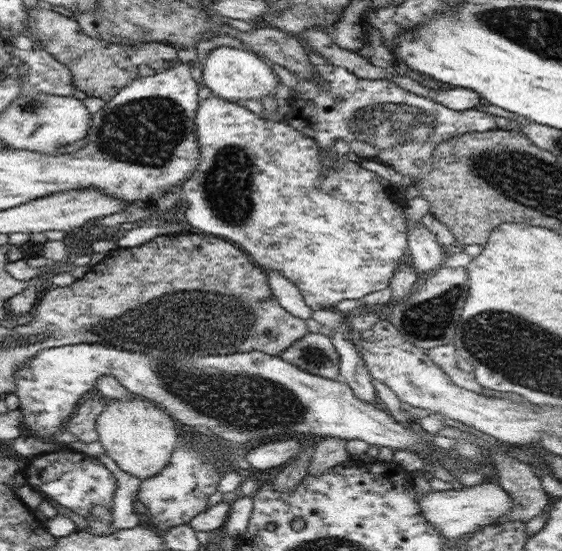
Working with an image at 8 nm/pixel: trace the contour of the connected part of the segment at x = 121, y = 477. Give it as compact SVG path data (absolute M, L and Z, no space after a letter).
M104 453L100 455L99 459L116 479L117 488L113 496L112 529L136 527L143 522L143 519L134 509L142 480L124 472L110 456Z

